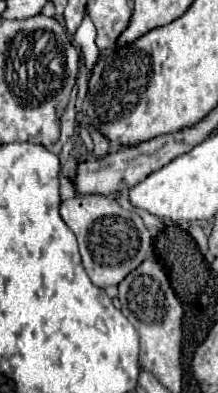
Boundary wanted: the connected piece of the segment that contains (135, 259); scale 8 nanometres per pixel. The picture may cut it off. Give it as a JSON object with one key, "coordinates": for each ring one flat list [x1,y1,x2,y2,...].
{"coordinates":[[76,195,60,205,60,217,78,239,82,265,90,281,104,289,118,285,134,267,138,267,150,247,150,233,134,211,124,211,112,197,104,195]]}

